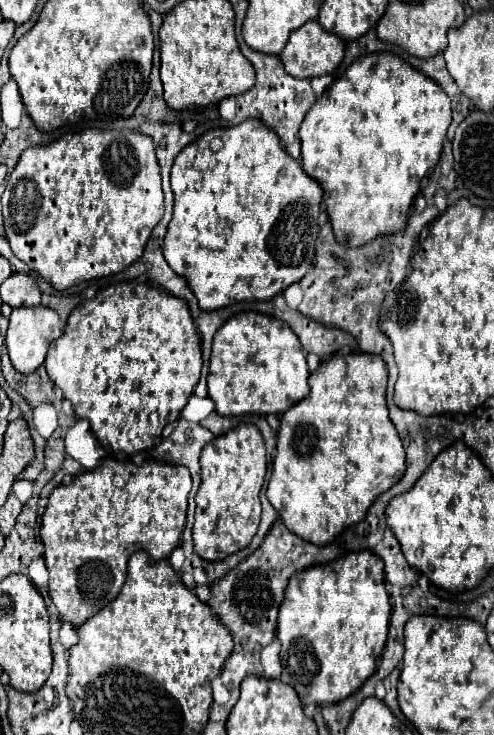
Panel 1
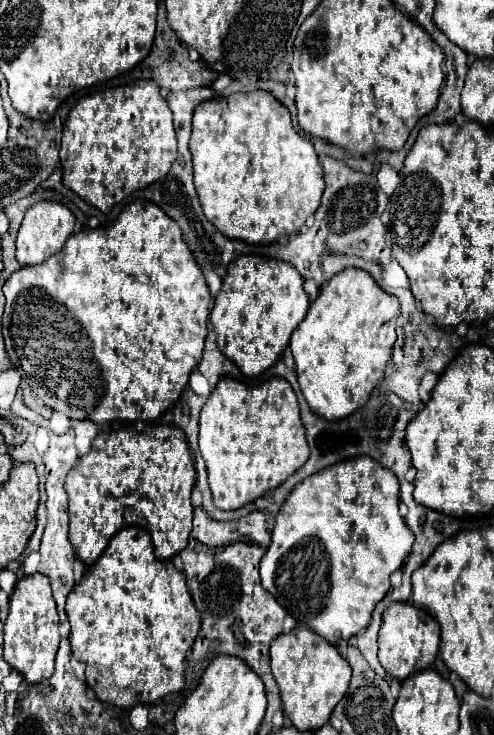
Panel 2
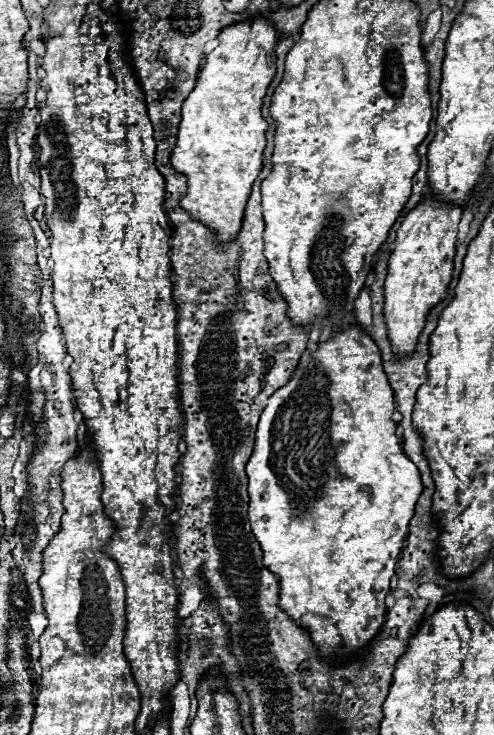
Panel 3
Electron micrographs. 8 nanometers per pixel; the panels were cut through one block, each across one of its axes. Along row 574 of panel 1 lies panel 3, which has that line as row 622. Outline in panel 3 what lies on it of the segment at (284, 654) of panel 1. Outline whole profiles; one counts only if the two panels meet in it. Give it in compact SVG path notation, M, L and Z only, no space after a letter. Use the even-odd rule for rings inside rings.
M352 326L350 330L340 332L334 340L320 344L318 350L312 352L312 358L316 362L310 362L306 368L298 368L292 374L292 380L270 396L268 406L260 416L254 452L246 464L246 472L250 478L248 518L256 540L262 544L264 566L268 566L268 570L272 570L280 578L280 608L300 628L310 632L310 638L322 658L354 658L380 632L380 626L384 624L384 614L386 614L384 598L390 592L390 578L394 576L398 554L408 534L408 522L414 514L416 500L422 494L422 482L420 482L418 468L404 456L402 444L396 436L396 424L392 422L394 394L382 370L380 350L374 344L374 340L362 328Z

